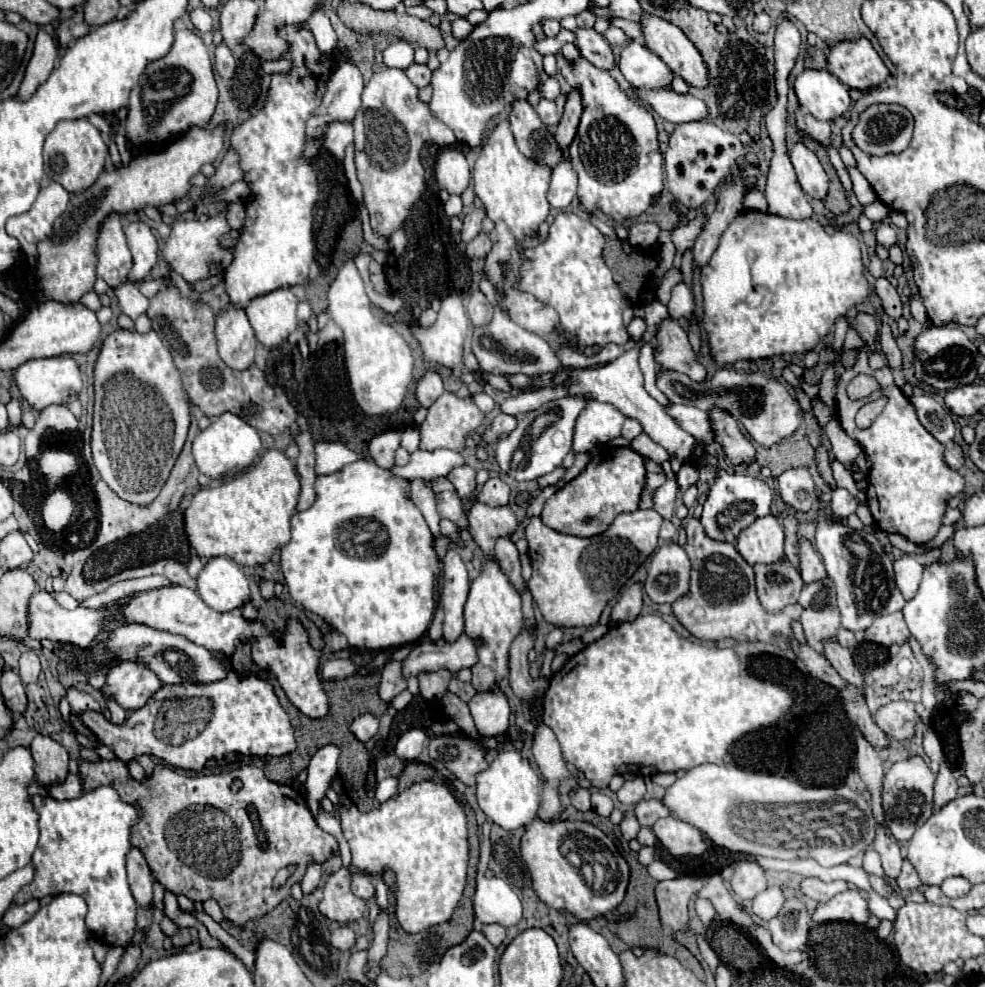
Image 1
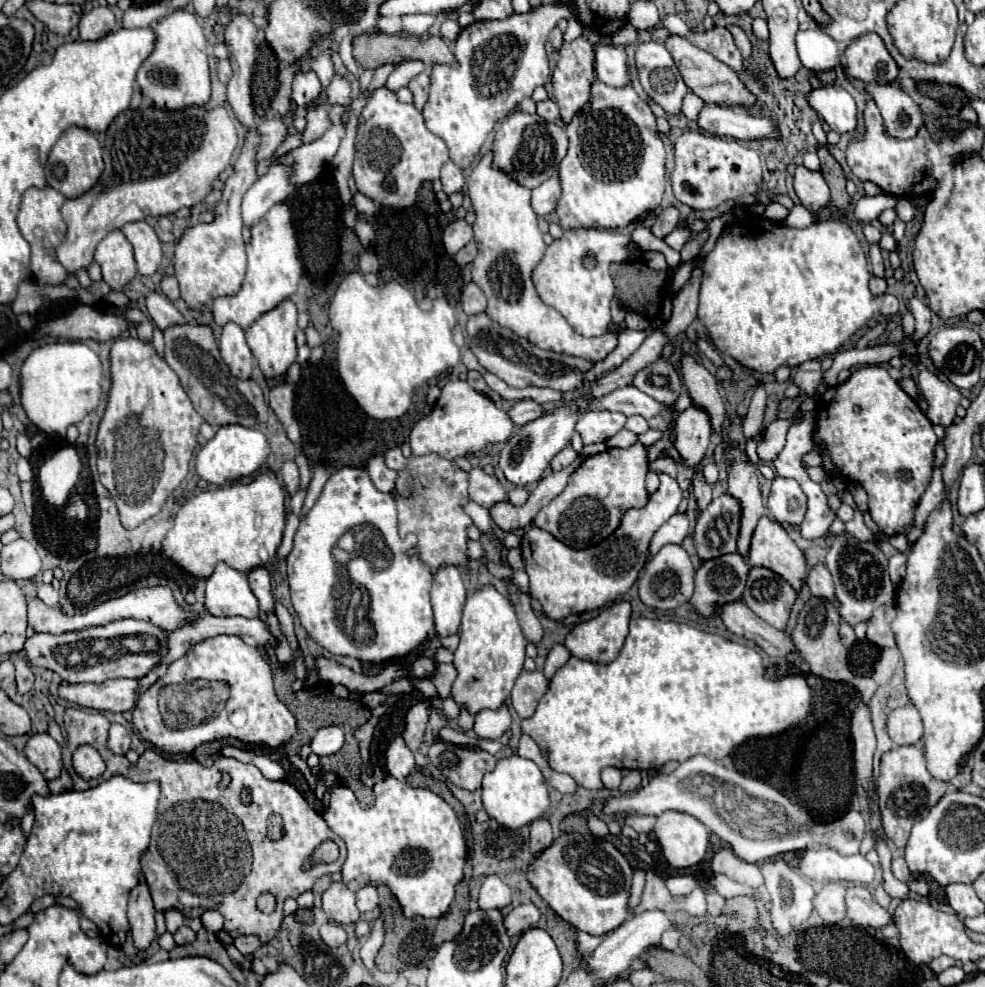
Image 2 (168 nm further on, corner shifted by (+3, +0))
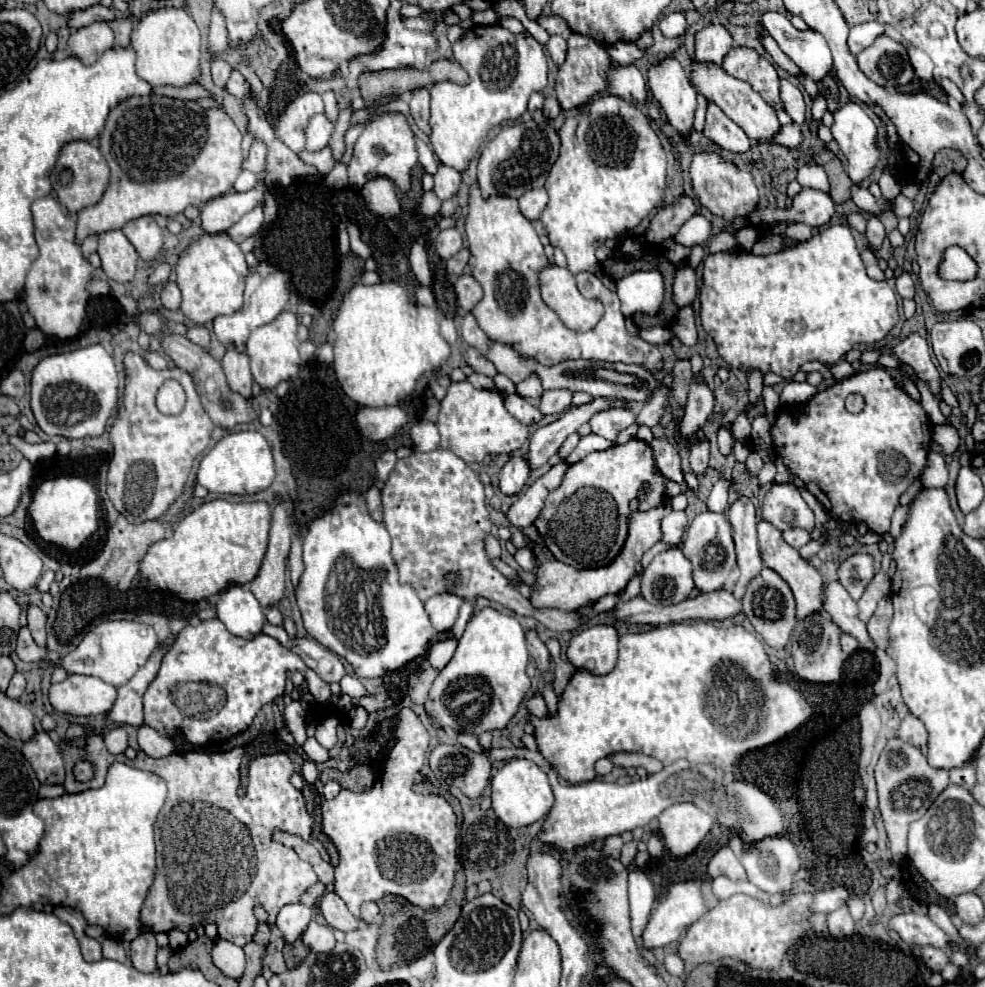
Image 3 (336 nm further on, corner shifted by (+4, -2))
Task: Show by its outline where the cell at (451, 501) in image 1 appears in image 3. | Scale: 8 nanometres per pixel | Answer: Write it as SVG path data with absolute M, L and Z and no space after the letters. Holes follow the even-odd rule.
M488 534L488 536L484 538L484 548L486 548L486 554L488 554L490 558L498 558L498 556L500 556L500 542L498 542L498 538L494 538L492 534Z

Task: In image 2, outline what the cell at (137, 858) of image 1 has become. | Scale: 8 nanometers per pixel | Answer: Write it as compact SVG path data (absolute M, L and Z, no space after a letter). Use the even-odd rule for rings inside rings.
M141 880L141 884L131 892L129 898L129 924L131 924L131 936L137 950L149 948L149 944L155 940L155 908L149 894L147 884Z

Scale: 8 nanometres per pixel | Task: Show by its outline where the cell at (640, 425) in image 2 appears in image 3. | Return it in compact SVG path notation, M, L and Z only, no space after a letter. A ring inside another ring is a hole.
M658 388L652 398L644 404L642 412L638 414L636 418L636 424L638 426L648 426L648 428L654 428L658 424L658 418L662 416L662 408L666 406L666 388Z

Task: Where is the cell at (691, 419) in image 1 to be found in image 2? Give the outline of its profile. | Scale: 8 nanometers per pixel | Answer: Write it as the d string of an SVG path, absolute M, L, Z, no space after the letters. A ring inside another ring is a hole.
M627 386L627 388L617 388L615 392L609 392L599 400L591 400L587 410L611 410L611 412L623 412L625 416L639 414L649 420L663 410L663 404L639 392L635 386Z

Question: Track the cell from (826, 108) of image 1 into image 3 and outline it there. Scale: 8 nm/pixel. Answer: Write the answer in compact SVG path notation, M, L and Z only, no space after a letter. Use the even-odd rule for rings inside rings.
M846 102L834 112L834 124L830 126L830 130L840 150L848 158L846 172L852 184L858 184L878 162L876 124L860 104Z

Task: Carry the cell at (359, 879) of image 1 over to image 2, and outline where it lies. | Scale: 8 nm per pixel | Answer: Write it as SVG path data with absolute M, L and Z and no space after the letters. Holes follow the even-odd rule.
M365 886L357 892L357 908L359 912L371 912L379 906L379 898L377 898L377 888L375 886Z

